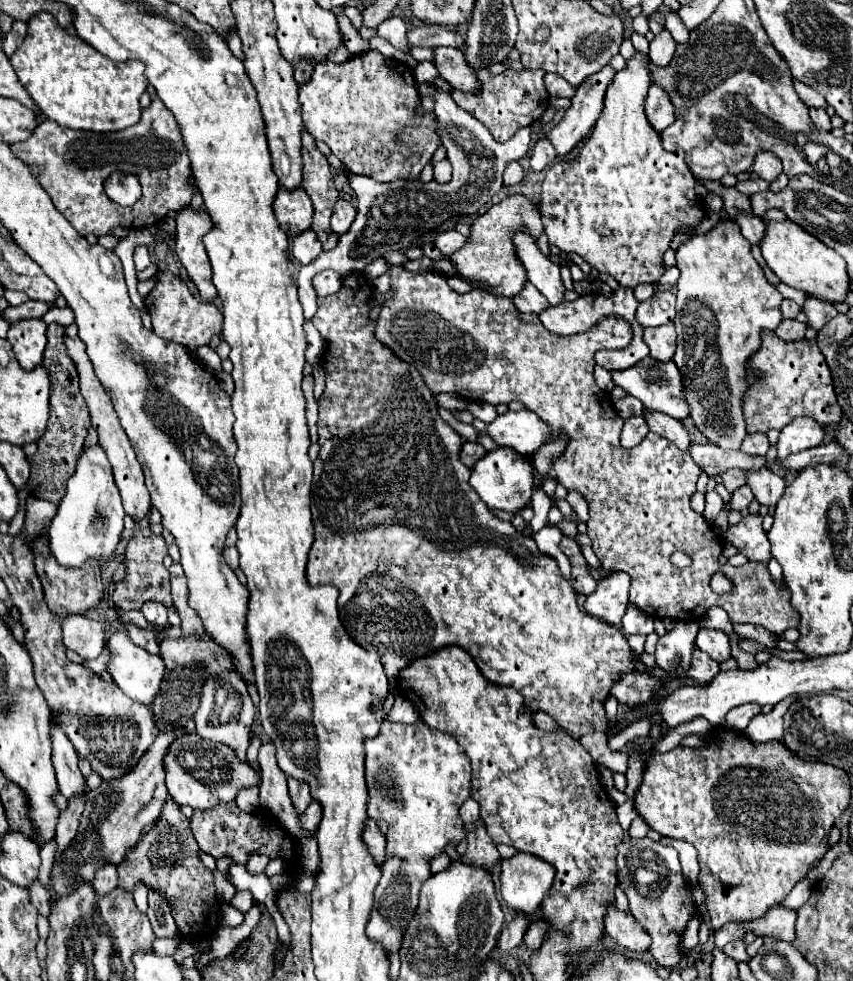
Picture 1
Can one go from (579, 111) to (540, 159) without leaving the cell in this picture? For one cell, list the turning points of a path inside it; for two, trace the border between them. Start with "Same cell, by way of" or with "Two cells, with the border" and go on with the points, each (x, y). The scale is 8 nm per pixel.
Two cells, with the border (544, 137), (548, 139), (550, 143), (552, 143), (559, 158)

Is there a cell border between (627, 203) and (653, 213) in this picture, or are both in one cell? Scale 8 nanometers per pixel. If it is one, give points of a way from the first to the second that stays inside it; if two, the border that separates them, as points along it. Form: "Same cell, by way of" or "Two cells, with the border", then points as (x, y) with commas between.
Same cell, by way of (629, 211)

